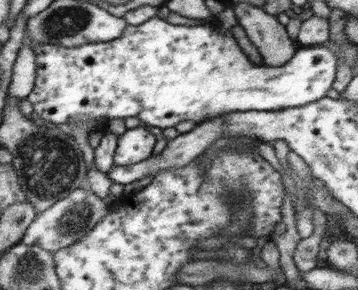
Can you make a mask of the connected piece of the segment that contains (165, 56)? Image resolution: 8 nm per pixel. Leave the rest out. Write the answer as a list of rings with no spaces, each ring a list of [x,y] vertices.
[[[157,16],[151,17],[150,19],[144,20],[140,25],[127,24],[124,33],[115,40],[110,40],[102,43],[88,43],[80,45],[78,47],[67,47],[62,45],[54,45],[50,43],[42,43],[31,45],[32,51],[35,55],[35,78],[32,90],[25,97],[33,107],[33,111],[37,113],[38,120],[41,121],[42,125],[52,125],[56,123],[72,123],[73,121],[92,121],[96,119],[96,123],[100,123],[102,117],[106,119],[124,119],[126,117],[136,117],[140,121],[140,125],[152,125],[159,127],[161,130],[166,127],[174,127],[176,123],[180,121],[186,121],[190,119],[194,124],[202,123],[208,119],[215,118],[216,115],[222,115],[228,112],[241,112],[241,111],[276,111],[282,108],[288,107],[300,107],[306,105],[310,101],[316,101],[326,95],[332,86],[332,81],[335,78],[335,71],[337,61],[335,55],[325,47],[325,45],[314,45],[304,46],[303,48],[297,49],[292,57],[284,64],[278,67],[254,67],[250,65],[248,57],[240,51],[240,47],[236,45],[236,41],[232,39],[230,35],[230,28],[226,34],[220,34],[218,32],[218,24],[204,24],[188,26],[188,25],[172,25],[166,20],[158,19]]]

